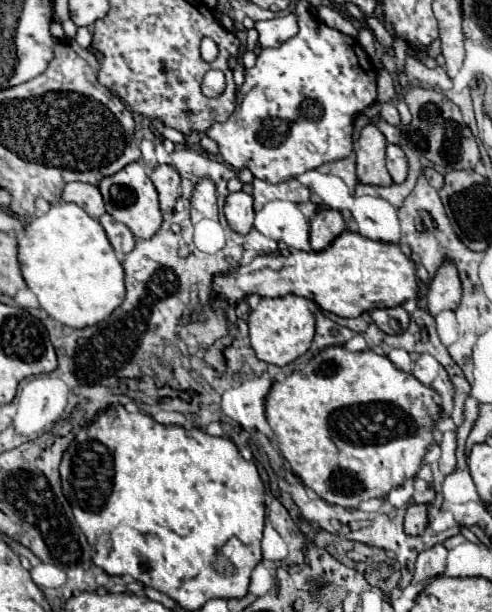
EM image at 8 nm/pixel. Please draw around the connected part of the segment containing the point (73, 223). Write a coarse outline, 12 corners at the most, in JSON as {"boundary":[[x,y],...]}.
{"boundary":[[51,205],[19,239],[41,309],[91,327],[125,297],[105,229]]}

